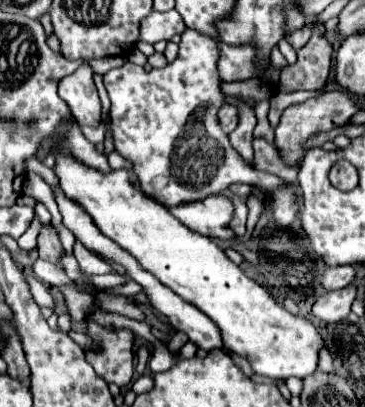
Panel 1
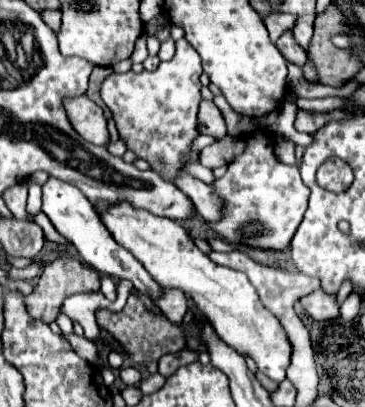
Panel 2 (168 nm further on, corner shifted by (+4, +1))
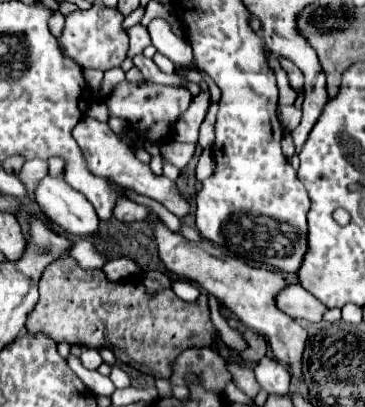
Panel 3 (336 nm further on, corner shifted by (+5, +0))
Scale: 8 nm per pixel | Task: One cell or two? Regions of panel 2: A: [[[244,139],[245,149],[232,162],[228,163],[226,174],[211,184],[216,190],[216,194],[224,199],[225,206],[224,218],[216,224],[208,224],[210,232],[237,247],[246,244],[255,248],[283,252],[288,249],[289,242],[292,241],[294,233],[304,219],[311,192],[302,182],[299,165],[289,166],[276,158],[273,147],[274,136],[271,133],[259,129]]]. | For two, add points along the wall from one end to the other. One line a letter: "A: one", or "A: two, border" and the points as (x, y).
A: one

